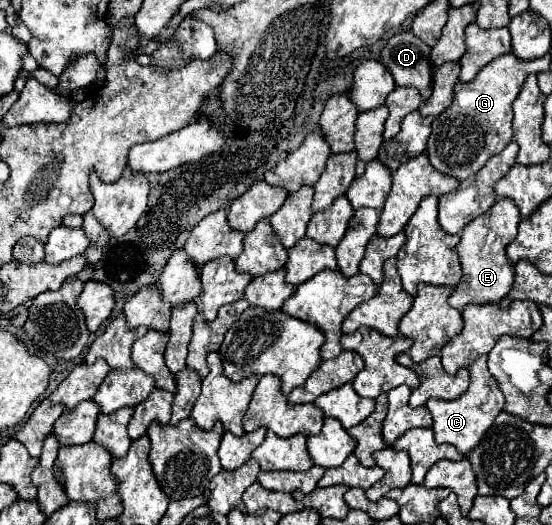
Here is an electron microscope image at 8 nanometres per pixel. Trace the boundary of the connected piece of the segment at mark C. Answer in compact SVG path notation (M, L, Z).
M479 357L469 367L469 373L471 373L471 383L469 383L467 393L463 393L461 397L453 399L453 401L435 401L435 399L427 401L427 409L433 415L435 441L439 441L439 443L451 443L463 455L471 453L481 443L481 439L485 437L485 433L493 425L495 417L501 413L503 403L505 403L503 393L499 391L493 375L487 369L487 357Z

